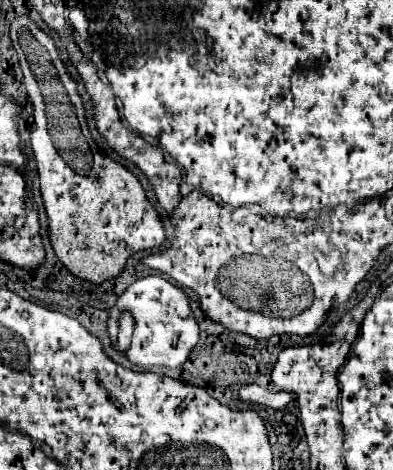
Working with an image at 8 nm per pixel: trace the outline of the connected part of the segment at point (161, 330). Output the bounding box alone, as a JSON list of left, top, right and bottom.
[124,276,200,368]

